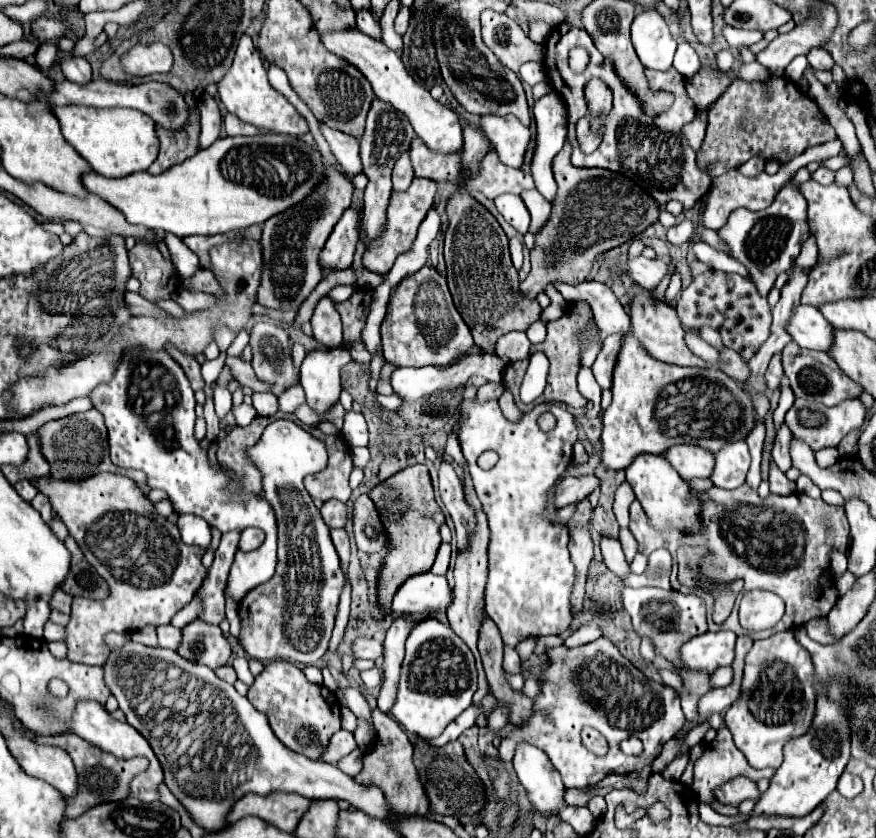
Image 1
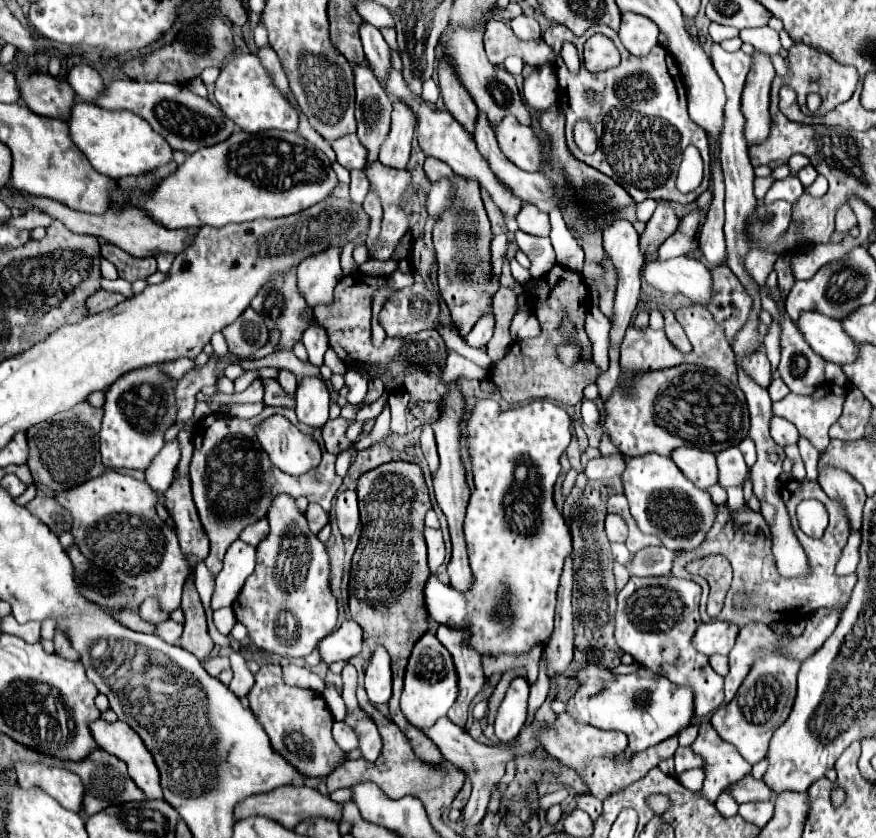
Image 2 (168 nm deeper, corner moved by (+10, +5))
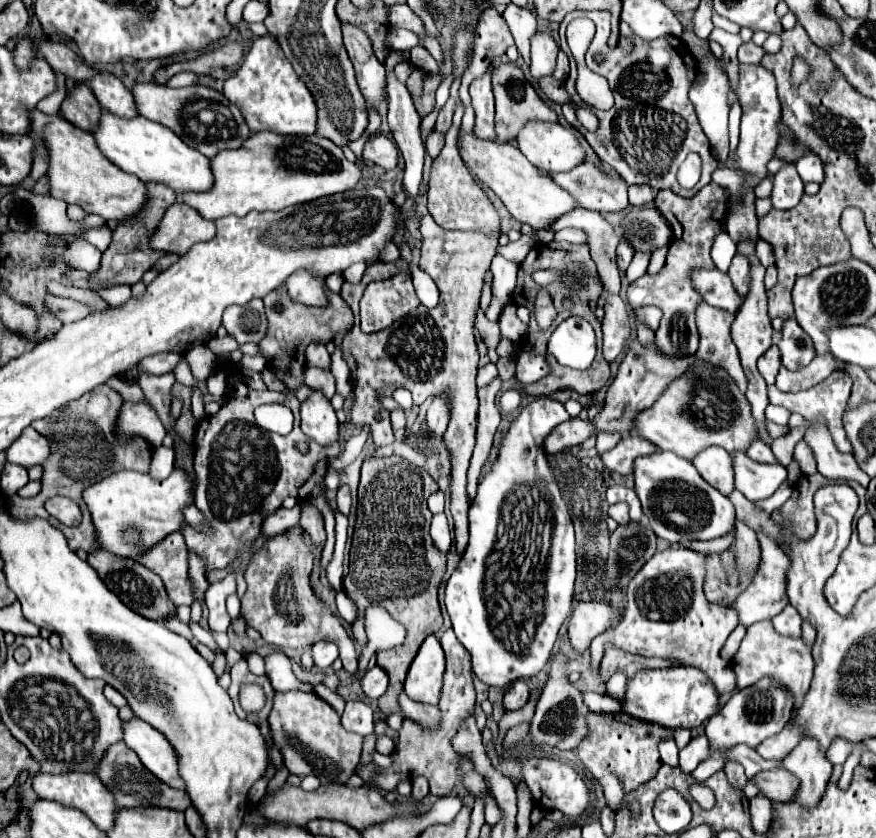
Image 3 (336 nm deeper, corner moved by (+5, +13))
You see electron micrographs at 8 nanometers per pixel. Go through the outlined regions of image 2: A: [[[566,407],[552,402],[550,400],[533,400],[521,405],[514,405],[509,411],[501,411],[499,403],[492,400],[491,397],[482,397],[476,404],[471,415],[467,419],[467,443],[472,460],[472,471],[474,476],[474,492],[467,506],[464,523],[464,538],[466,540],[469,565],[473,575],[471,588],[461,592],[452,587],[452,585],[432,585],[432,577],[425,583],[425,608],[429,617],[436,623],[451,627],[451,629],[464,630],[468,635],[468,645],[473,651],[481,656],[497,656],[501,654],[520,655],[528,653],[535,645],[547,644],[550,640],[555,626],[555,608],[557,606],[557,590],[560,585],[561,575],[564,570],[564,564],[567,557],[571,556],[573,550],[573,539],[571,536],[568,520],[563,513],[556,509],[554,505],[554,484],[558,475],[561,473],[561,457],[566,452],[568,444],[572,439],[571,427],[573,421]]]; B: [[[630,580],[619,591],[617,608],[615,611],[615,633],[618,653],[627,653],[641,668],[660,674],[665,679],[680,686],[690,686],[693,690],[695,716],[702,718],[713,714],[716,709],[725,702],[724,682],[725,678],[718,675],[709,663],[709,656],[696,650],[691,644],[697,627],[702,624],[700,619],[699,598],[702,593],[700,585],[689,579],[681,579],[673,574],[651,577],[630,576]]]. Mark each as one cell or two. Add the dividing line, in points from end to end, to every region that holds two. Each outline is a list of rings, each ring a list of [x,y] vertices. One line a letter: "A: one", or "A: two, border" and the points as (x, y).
A: one
B: one

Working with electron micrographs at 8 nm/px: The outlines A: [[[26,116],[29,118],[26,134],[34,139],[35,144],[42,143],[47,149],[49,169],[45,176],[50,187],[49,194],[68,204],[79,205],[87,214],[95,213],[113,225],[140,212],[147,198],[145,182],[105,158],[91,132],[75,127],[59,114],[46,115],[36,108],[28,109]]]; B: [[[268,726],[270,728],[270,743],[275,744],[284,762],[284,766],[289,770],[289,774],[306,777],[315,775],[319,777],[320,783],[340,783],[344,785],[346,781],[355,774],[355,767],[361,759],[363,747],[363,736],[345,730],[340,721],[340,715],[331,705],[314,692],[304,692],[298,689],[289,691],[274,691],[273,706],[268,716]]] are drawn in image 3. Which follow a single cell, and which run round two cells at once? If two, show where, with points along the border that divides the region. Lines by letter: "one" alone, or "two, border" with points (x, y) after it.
A: one
B: one

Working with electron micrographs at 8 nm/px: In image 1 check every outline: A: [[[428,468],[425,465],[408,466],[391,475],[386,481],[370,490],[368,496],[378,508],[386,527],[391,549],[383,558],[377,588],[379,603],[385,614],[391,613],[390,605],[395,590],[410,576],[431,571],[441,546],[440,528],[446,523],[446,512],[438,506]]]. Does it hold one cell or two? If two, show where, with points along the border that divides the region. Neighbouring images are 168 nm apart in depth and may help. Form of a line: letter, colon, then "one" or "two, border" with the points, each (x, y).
A: one

